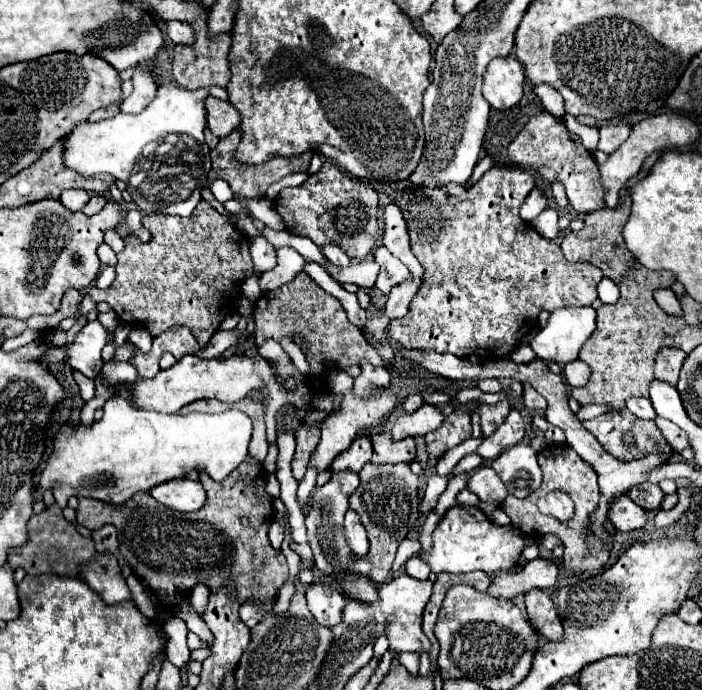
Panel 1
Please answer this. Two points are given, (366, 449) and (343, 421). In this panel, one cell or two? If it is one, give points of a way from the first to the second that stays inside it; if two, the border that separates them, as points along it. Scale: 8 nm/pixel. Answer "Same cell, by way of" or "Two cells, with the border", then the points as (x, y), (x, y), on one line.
Two cells, with the border (330, 469), (335, 457), (345, 449), (348, 449), (358, 434), (369, 434)

